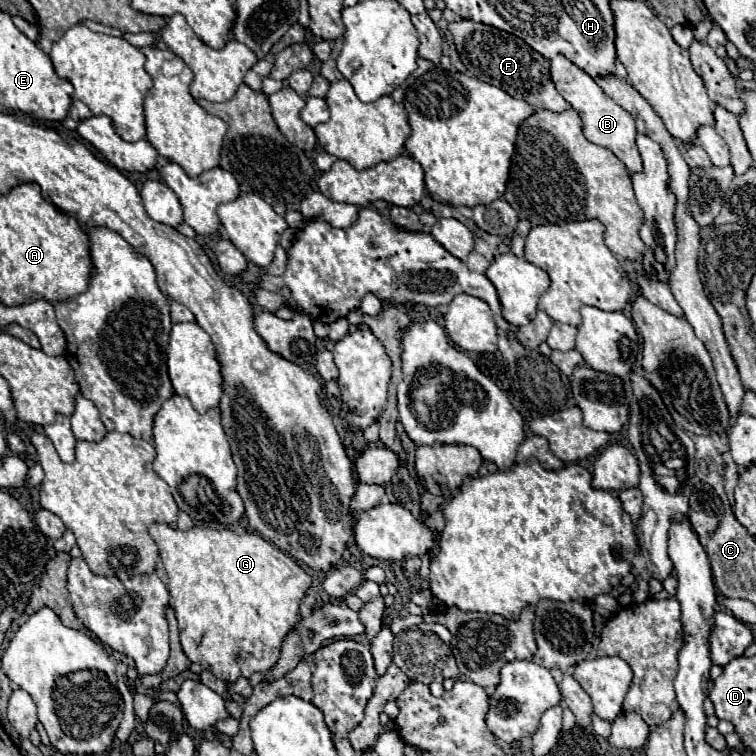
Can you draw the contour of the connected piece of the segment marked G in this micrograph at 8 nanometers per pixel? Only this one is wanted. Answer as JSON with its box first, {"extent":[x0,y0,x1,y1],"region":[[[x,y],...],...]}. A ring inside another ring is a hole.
{"extent":[150,523,312,683],"region":[[[154,523],[150,527],[150,535],[152,535],[152,539],[156,541],[156,545],[160,549],[160,559],[164,563],[166,573],[168,573],[168,579],[170,579],[168,581],[168,591],[172,595],[170,597],[170,605],[176,611],[176,619],[180,631],[179,639],[186,657],[190,661],[194,661],[194,663],[200,663],[204,669],[212,671],[218,679],[222,679],[226,683],[234,683],[240,677],[249,679],[250,675],[254,675],[254,673],[264,673],[264,671],[272,669],[274,663],[280,657],[280,649],[282,649],[284,637],[296,627],[296,623],[300,619],[298,609],[300,609],[302,597],[306,595],[306,591],[312,585],[312,577],[294,559],[290,559],[288,555],[284,555],[278,547],[274,547],[272,543],[268,543],[266,539],[262,539],[256,533],[236,533],[232,529],[212,529],[212,527],[192,527],[188,531],[178,531],[178,529],[172,529],[170,525],[158,525],[158,523]]]}

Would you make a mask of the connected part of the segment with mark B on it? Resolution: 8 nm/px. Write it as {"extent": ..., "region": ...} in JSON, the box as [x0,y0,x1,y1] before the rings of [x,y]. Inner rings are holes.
{"extent":[550,55,642,171],"region":[[[558,55],[550,61],[550,75],[552,81],[556,85],[556,89],[560,91],[560,95],[576,109],[576,113],[580,115],[582,123],[584,123],[584,137],[596,145],[602,145],[606,149],[610,149],[626,167],[628,171],[640,171],[642,163],[640,163],[640,153],[636,149],[636,121],[628,115],[628,111],[624,111],[618,103],[614,103],[598,85],[596,81],[584,73],[580,67],[576,67],[572,61],[568,61],[564,55]]]}

